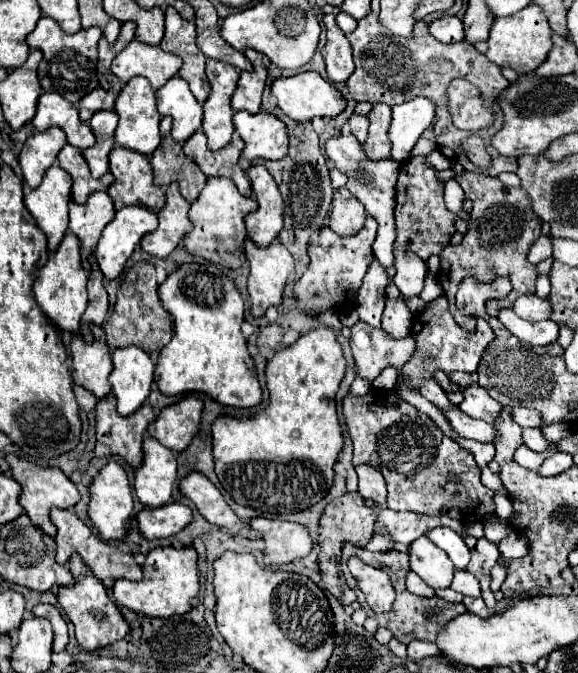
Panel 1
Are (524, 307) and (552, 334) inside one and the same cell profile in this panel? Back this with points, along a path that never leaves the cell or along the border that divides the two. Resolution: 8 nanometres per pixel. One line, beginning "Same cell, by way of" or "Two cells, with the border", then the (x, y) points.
Two cells, with the border (512, 307), (512, 310), (520, 318), (523, 318), (528, 322), (539, 322), (542, 320), (550, 319)

